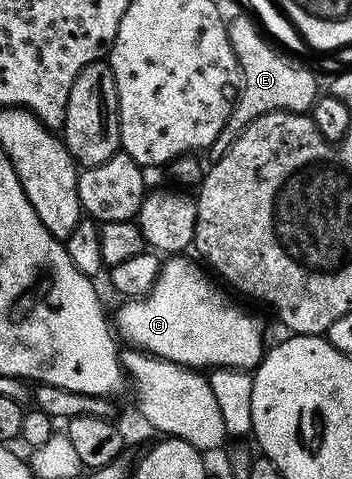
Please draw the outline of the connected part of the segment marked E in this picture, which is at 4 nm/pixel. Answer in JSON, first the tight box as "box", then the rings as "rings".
{"box":[207,20,319,160],"rings":[[[236,20],[229,31],[229,37],[233,40],[231,50],[241,67],[241,90],[236,104],[233,105],[233,113],[229,115],[229,121],[223,130],[219,130],[215,142],[207,150],[213,160],[223,158],[223,154],[227,154],[229,149],[231,134],[243,131],[255,118],[272,112],[308,113],[319,95],[317,76],[309,66],[293,69],[292,66],[284,64],[280,57],[273,56],[272,52],[257,39],[249,21]]]}

